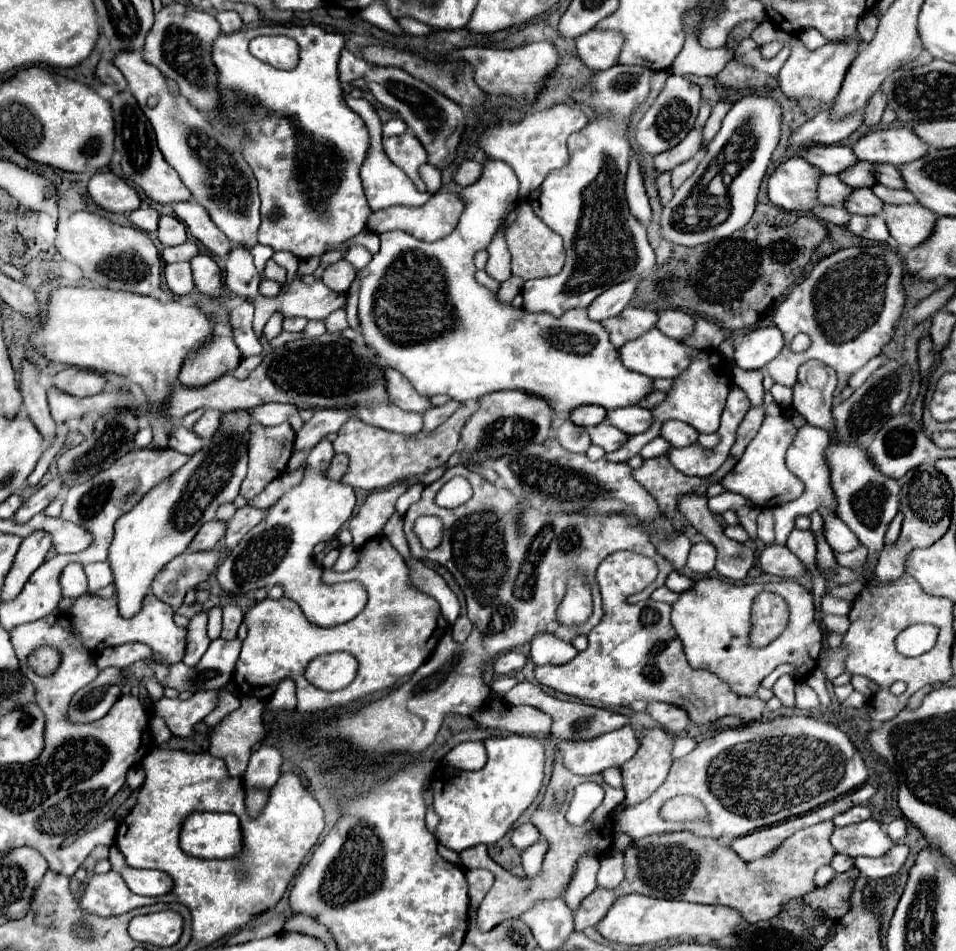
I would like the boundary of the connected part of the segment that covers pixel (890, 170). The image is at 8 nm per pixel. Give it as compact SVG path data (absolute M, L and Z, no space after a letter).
M882 164L876 168L878 168L878 182L884 184L886 188L902 188L902 190L906 188L906 182L898 168L894 168L892 164Z

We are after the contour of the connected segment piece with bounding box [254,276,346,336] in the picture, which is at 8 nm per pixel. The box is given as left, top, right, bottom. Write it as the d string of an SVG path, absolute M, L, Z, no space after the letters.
M296 276L284 294L278 294L274 298L256 296L254 306L254 332L260 336L268 318L278 310L284 312L286 318L302 316L306 320L324 320L334 310L346 308L346 298L340 298L338 292L330 290L322 282L304 284L300 276Z

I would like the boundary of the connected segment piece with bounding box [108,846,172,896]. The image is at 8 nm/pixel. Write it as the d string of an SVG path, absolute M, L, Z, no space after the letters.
M110 846L110 864L118 872L128 888L140 896L162 896L172 890L172 878L160 870L136 870L126 866L122 852L116 846Z

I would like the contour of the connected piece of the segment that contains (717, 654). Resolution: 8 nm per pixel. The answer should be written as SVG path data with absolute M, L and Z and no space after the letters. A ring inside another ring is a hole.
M718 578L696 580L694 586L680 594L672 604L672 626L684 644L688 662L694 668L706 668L722 676L734 692L752 696L760 680L780 664L794 664L794 678L804 678L816 668L816 660L822 648L822 632L814 618L812 594L798 582L772 582L772 584L728 584ZM756 592L778 592L790 606L790 628L778 636L766 648L750 648L750 606Z

